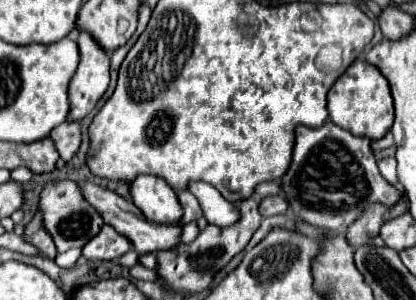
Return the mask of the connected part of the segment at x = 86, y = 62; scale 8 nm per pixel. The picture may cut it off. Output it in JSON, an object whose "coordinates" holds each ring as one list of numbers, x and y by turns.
{"coordinates":[[79,32,77,36,81,62,79,68,69,84,69,98,71,98,71,112,69,118,81,120,87,112,91,112,97,100,109,86,109,64,111,58,107,52,95,44,95,38,87,32]]}

